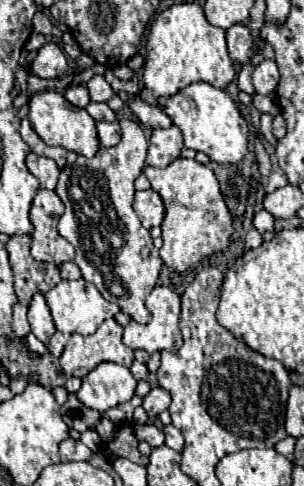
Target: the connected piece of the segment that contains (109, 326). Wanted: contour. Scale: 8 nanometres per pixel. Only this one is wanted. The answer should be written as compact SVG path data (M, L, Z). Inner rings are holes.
M107 318L95 334L73 334L59 358L65 376L85 378L101 362L117 362L123 366L131 366L133 350L127 348L121 338L123 326L117 324L115 318Z

